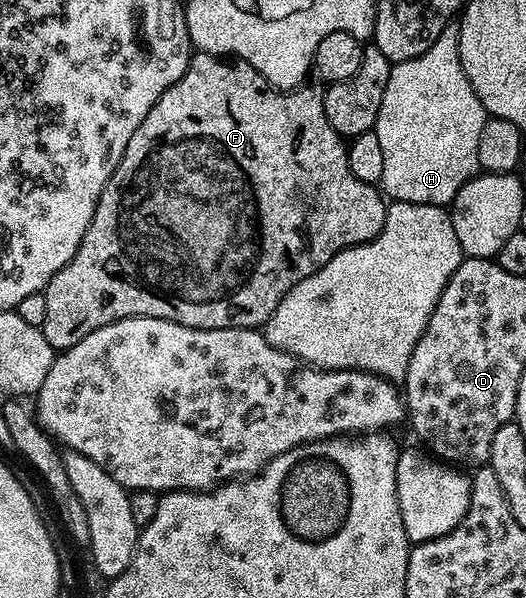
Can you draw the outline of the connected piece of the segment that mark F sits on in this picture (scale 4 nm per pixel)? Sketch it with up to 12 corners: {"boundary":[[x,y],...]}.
{"boundary":[[201,51],[46,285],[258,329],[380,235],[322,93]]}

